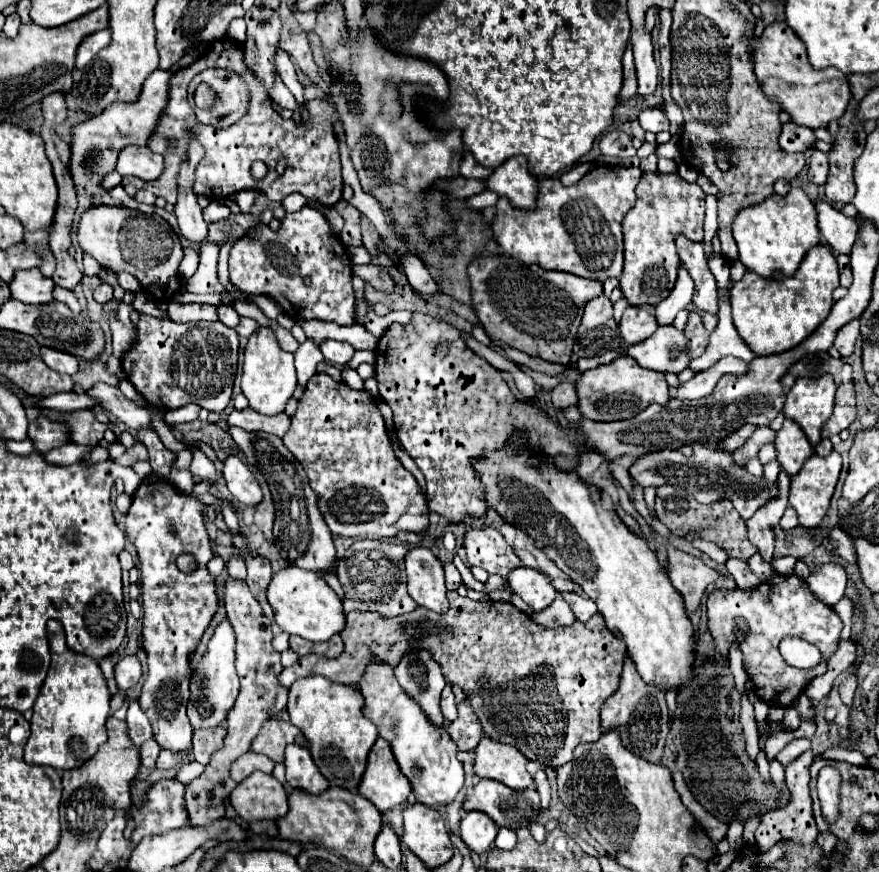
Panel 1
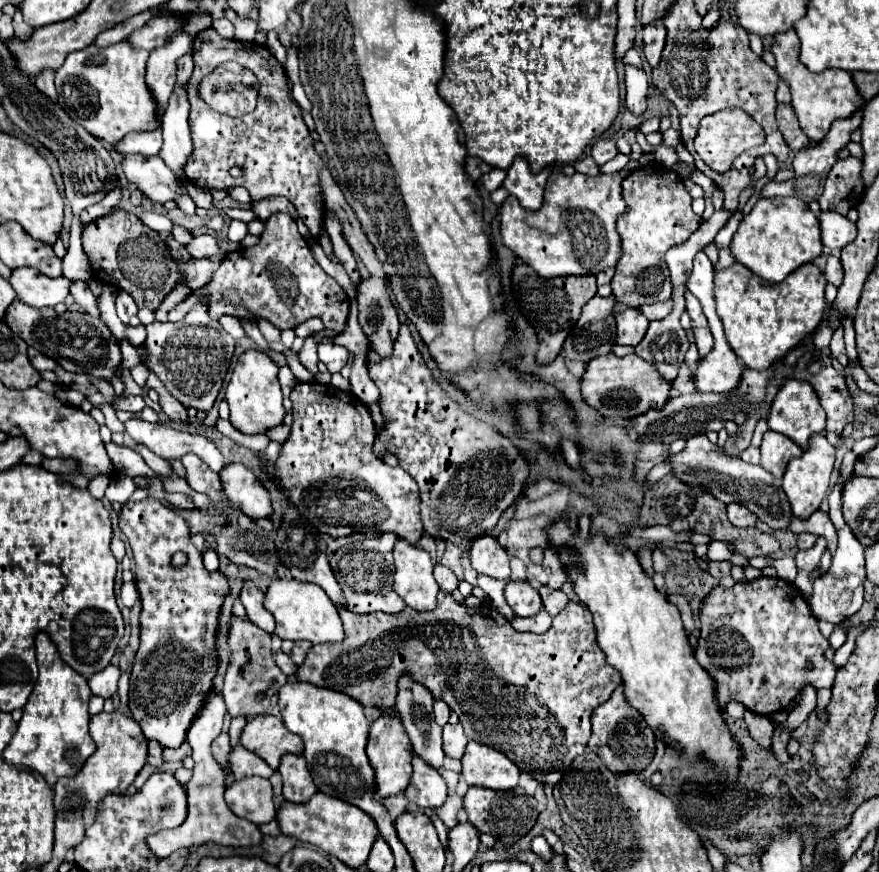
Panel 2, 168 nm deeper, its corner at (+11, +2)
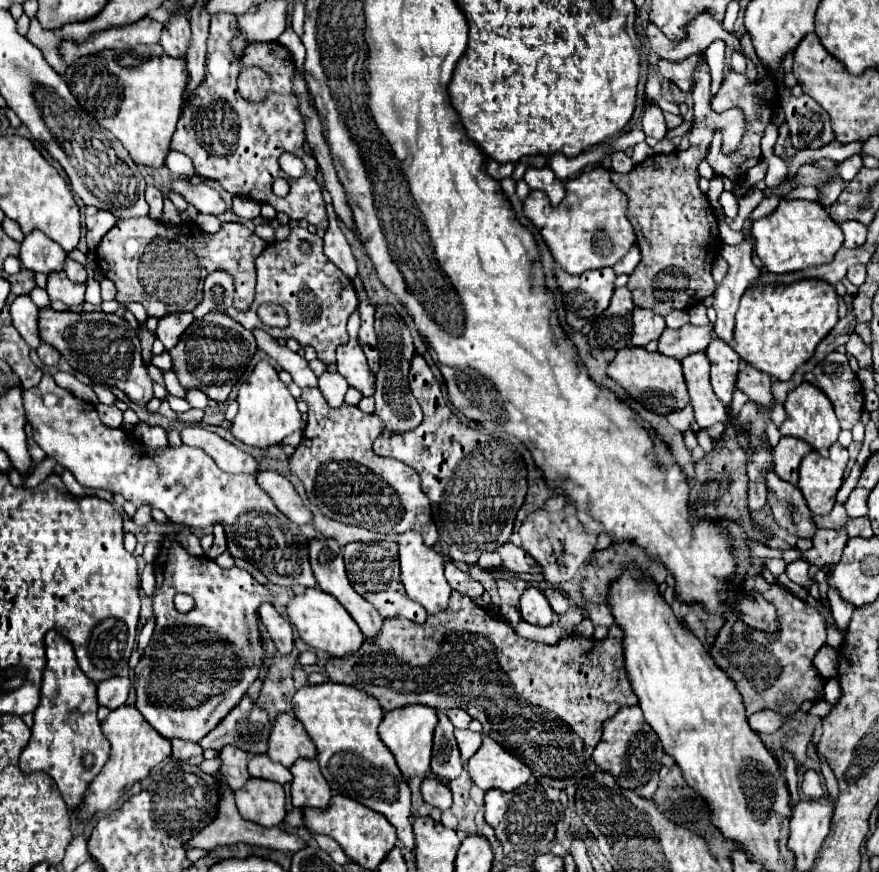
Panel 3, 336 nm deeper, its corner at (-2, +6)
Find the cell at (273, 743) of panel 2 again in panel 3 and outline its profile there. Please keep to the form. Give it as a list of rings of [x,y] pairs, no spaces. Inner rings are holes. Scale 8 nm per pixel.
[[[281,713],[273,725],[267,755],[285,767],[291,767],[297,759],[315,759],[317,749],[303,725],[293,715]]]

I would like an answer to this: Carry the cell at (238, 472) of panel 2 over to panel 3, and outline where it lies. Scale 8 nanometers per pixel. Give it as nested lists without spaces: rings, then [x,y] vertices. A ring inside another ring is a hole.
[[[259,471],[257,473],[257,483],[261,485],[261,489],[265,489],[269,493],[269,497],[275,501],[277,509],[285,517],[289,517],[293,523],[307,525],[307,523],[313,521],[311,511],[305,507],[299,493],[289,483],[289,479],[285,479],[279,473],[273,473],[273,471]]]

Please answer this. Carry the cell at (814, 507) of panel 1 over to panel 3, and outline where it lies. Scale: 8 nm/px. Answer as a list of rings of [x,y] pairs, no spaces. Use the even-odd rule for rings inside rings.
[[[839,443],[829,449],[829,457],[821,457],[815,451],[803,457],[797,487],[815,515],[827,515],[833,509],[837,491],[843,483],[847,461],[849,453]]]

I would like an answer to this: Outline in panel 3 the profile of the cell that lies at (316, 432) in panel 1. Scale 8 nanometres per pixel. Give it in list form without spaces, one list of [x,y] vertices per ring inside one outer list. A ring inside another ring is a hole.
[[[305,387],[301,393],[301,399],[309,407],[307,409],[307,427],[303,431],[305,439],[291,455],[289,465],[291,465],[291,473],[295,473],[303,481],[309,501],[313,505],[317,505],[319,511],[329,519],[335,519],[335,521],[341,521],[347,525],[359,525],[359,527],[365,527],[369,531],[383,533],[383,535],[399,535],[405,531],[419,531],[425,539],[425,545],[429,545],[429,547],[435,545],[437,543],[437,527],[431,517],[429,501],[419,487],[417,471],[397,459],[379,457],[373,453],[371,445],[373,445],[373,439],[377,439],[377,435],[383,429],[383,419],[377,417],[375,413],[365,415],[363,411],[359,411],[359,407],[349,407],[349,405],[331,409],[317,387]]]

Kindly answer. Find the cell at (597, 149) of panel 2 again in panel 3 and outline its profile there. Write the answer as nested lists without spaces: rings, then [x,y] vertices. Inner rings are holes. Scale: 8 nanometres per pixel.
[[[623,151],[611,155],[611,169],[613,171],[617,171],[617,173],[629,173],[633,167],[635,167],[635,163]]]

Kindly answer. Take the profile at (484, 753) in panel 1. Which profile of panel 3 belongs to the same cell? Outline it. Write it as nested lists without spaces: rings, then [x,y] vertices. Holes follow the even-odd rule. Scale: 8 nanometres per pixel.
[[[487,735],[483,737],[483,745],[479,747],[479,751],[469,759],[467,771],[473,783],[483,791],[515,791],[531,777],[531,771],[517,757],[507,753]]]

